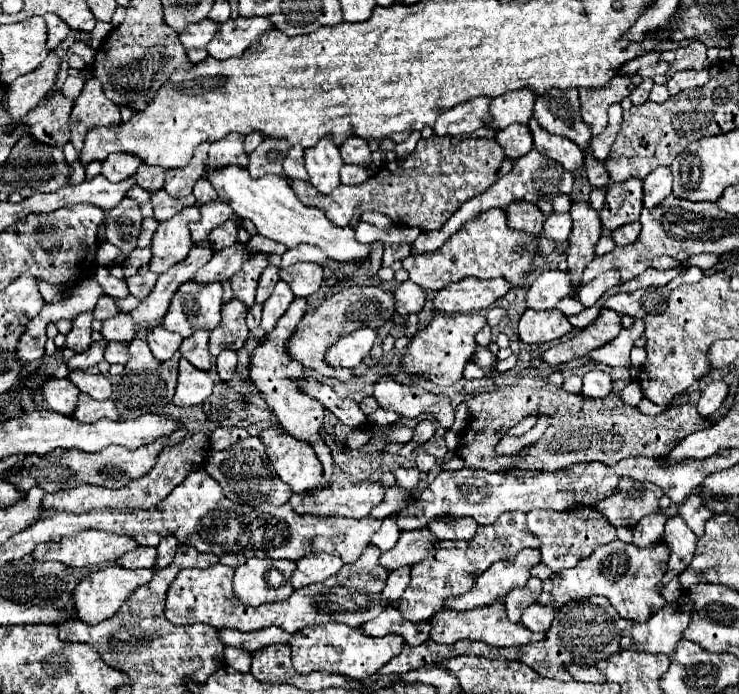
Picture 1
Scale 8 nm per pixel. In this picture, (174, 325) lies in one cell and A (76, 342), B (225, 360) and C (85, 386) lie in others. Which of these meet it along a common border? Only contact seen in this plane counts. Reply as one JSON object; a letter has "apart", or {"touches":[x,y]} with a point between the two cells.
{"A":"apart","B":"apart","C":"apart"}

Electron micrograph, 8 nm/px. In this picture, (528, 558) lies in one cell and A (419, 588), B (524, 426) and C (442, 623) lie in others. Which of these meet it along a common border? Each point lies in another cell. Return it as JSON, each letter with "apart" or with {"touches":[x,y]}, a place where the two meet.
{"A":{"touches":[485,571]},"B":"apart","C":{"touches":[471,609]}}

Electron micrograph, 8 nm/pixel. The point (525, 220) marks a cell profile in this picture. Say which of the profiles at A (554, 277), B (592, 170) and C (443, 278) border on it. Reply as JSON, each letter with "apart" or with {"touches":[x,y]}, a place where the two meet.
{"A":"apart","B":"apart","C":{"touches":[514,229]}}

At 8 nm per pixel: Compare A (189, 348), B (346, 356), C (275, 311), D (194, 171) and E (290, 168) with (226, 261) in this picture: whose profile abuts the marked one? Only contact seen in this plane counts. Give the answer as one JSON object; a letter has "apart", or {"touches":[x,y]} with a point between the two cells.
{"A":"apart","B":"apart","C":"apart","D":"apart","E":"apart"}

